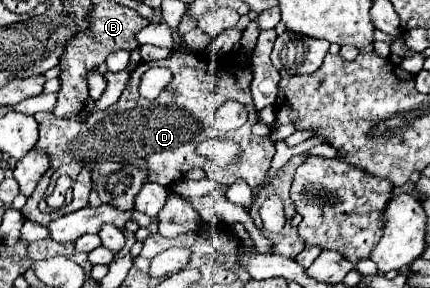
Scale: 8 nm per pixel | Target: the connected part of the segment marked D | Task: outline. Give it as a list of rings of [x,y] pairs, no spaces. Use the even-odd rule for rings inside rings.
[[[177,49],[167,59],[141,63],[133,71],[131,81],[121,93],[119,101],[103,111],[93,111],[95,101],[87,99],[85,109],[83,109],[83,113],[91,111],[87,117],[81,117],[79,113],[71,119],[59,119],[53,113],[37,113],[35,121],[39,125],[39,141],[35,147],[49,155],[51,165],[41,177],[41,181],[37,183],[35,193],[27,199],[27,205],[21,209],[21,213],[29,221],[35,221],[39,225],[49,225],[55,217],[87,207],[89,193],[91,193],[91,169],[99,161],[121,161],[121,163],[131,163],[135,167],[147,169],[149,171],[147,181],[159,183],[159,185],[171,185],[173,181],[185,177],[185,173],[191,171],[193,167],[205,169],[209,179],[215,183],[231,185],[237,179],[245,179],[251,187],[261,185],[263,179],[267,177],[267,169],[271,167],[275,147],[269,141],[269,137],[251,137],[251,131],[249,131],[257,123],[257,113],[255,113],[251,91],[249,91],[251,73],[253,73],[253,67],[249,61],[237,61],[237,57],[221,57],[215,51],[211,53],[211,71],[209,71],[209,57],[185,53]],[[151,67],[167,67],[173,73],[173,81],[169,89],[165,89],[157,99],[147,103],[147,99],[139,97],[137,85],[139,85],[141,75]],[[171,91],[175,93],[175,97],[171,97]],[[227,99],[235,99],[243,103],[245,109],[249,111],[249,119],[239,131],[219,131],[219,129],[213,129],[209,123],[209,119],[213,119],[213,113]],[[209,138],[233,139],[241,149],[241,159],[235,165],[221,169],[213,165],[207,157],[197,155],[195,151],[197,145]],[[71,161],[77,161],[83,167],[79,173],[79,183],[75,183],[71,205],[61,207],[55,213],[39,213],[39,201],[45,197],[51,175],[55,173],[57,167]]]

